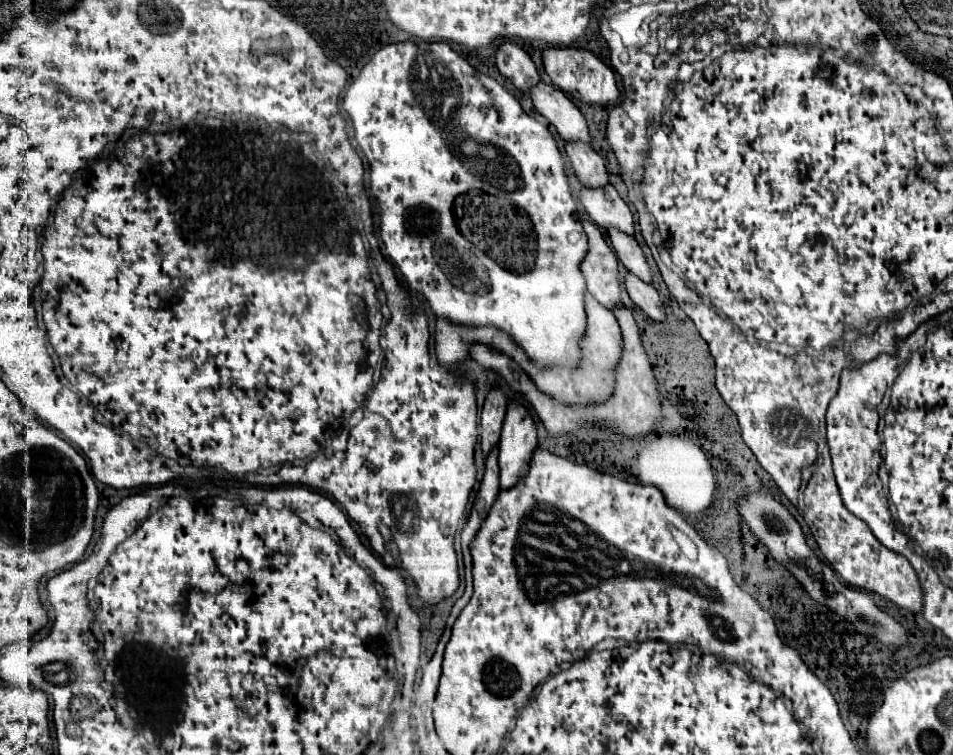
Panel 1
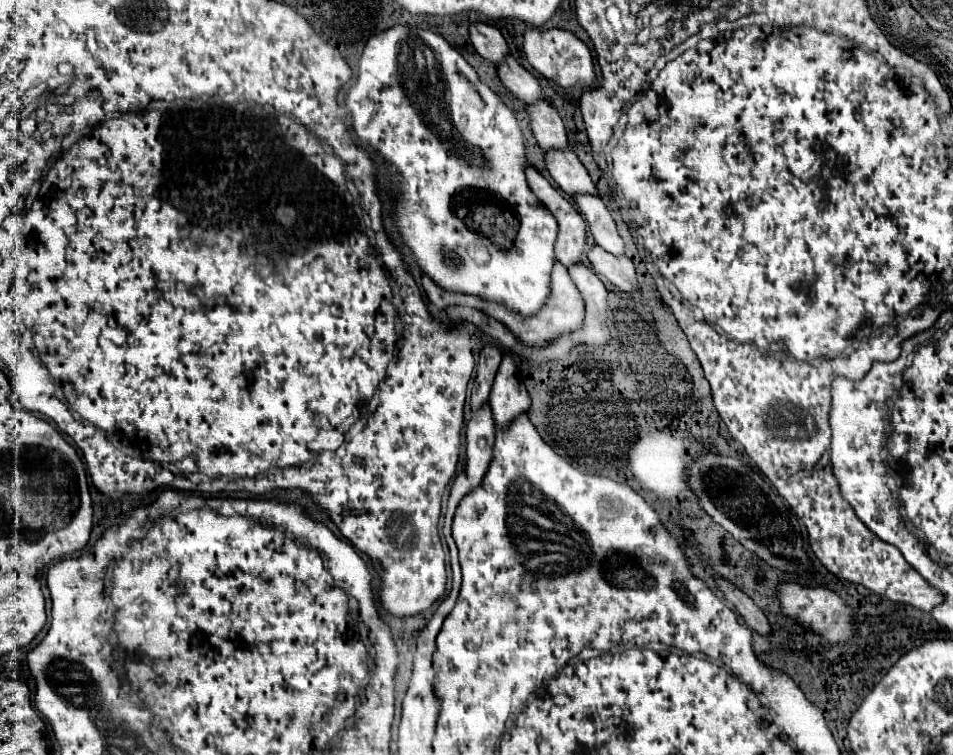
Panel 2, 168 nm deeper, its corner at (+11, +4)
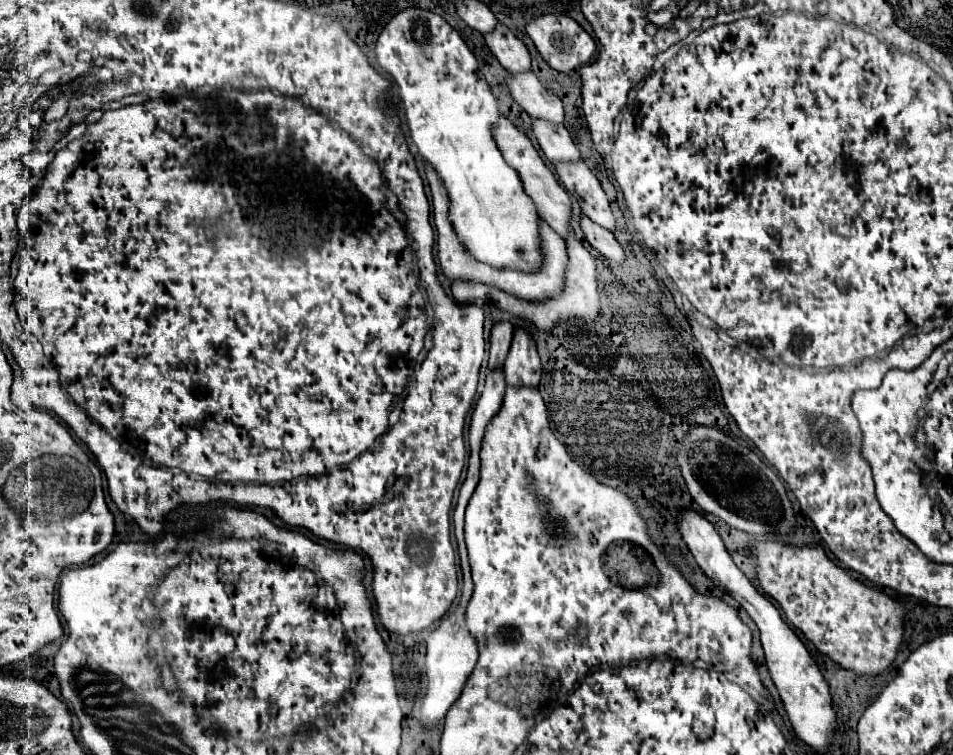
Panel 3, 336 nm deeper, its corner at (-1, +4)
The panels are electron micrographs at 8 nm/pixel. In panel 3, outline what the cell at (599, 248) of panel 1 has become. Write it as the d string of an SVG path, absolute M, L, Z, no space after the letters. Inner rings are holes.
M502 115L502 119L498 119L498 127L494 127L494 141L498 143L498 149L502 149L502 155L506 159L506 163L510 163L510 167L514 167L524 183L526 193L530 195L530 199L534 199L534 205L540 211L540 217L560 235L560 237L568 237L568 227L570 227L570 197L568 193L562 189L562 185L558 183L556 175L546 167L546 163L542 161L542 157L538 155L536 147L532 145L532 141L518 131L512 121L508 117Z

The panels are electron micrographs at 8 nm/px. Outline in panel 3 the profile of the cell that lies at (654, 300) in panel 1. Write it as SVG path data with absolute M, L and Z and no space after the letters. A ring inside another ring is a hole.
M586 217L580 219L580 227L582 227L588 243L598 253L608 257L610 261L624 261L624 251L622 251L622 247L618 245L618 241L614 239L614 235L610 231L606 231L604 227L598 227L598 223L592 223Z

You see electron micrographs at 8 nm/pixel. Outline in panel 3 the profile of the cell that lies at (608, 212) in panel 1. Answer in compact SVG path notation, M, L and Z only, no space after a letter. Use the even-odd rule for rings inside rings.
M532 119L532 131L538 145L550 161L578 161L580 153L562 123L546 123L546 119Z

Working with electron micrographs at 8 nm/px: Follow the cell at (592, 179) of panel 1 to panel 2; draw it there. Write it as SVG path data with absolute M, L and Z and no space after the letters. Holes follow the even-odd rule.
M544 101L536 105L528 105L528 115L532 119L532 131L542 151L572 151L574 149L566 137L560 115L552 105Z

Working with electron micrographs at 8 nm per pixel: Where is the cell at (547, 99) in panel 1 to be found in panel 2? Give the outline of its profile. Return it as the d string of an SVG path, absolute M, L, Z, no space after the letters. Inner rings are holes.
M512 55L506 57L502 65L498 65L498 77L518 99L522 99L528 105L546 101L540 81L532 73L528 73Z

